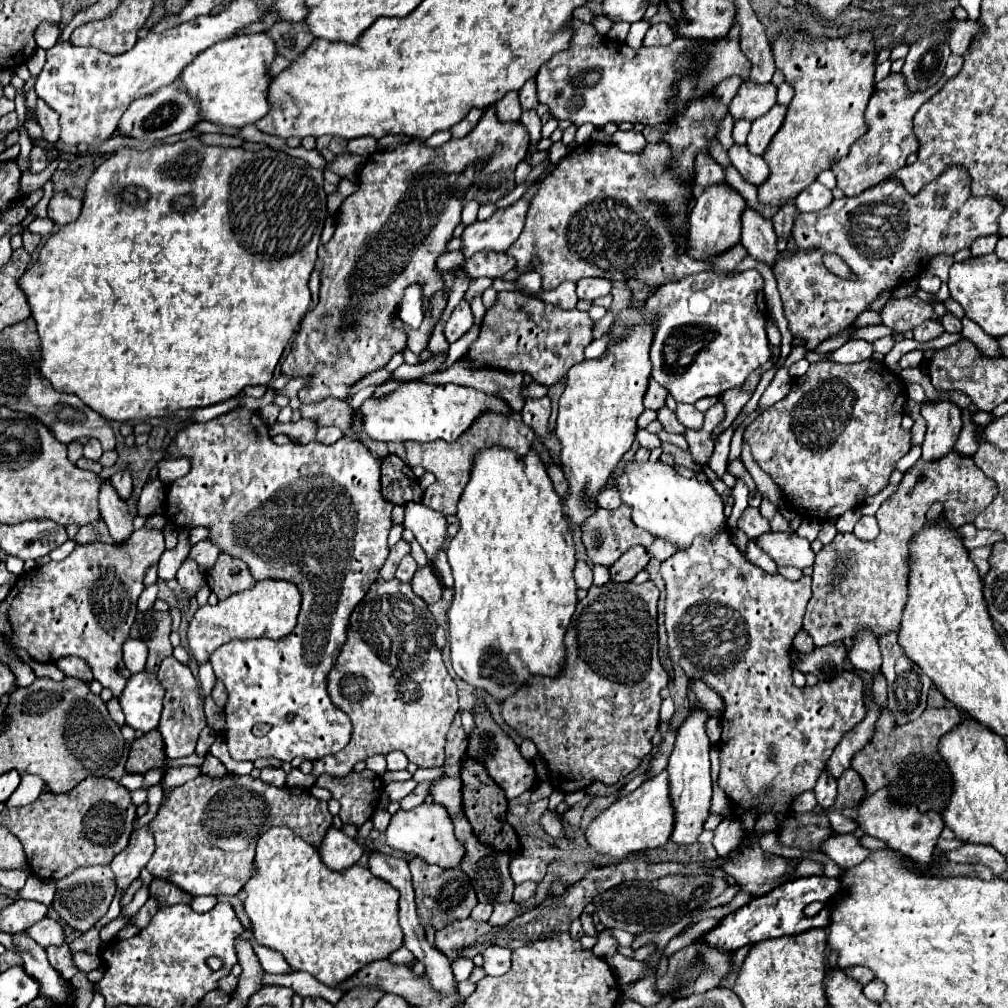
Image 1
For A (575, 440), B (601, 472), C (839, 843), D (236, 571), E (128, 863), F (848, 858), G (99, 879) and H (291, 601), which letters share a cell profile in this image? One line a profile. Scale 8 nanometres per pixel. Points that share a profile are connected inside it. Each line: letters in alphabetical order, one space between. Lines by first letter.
A B
C F
D
E
G
H

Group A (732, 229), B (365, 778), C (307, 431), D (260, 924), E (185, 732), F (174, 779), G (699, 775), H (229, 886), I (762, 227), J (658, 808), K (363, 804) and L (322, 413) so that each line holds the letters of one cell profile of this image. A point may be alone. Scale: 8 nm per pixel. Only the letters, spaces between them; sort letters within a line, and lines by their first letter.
A
B K
C
D
E
F
G
H
I
J
L

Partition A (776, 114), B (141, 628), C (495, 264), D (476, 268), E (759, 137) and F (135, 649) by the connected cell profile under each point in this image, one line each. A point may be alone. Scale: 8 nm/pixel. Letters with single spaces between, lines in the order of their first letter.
A E
B
C D
F

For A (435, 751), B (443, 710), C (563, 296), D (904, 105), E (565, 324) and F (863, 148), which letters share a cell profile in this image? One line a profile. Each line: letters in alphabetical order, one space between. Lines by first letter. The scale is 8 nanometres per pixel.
A B
C
D F
E

